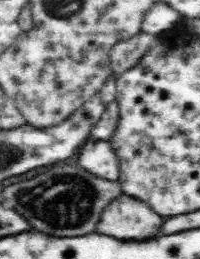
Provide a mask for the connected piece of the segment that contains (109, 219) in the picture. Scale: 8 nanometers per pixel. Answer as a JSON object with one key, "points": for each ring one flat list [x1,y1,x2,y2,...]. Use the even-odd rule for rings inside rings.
{"points":[[121,195,101,216,95,232,105,233,122,241,148,241,163,236,165,218,136,197]]}

